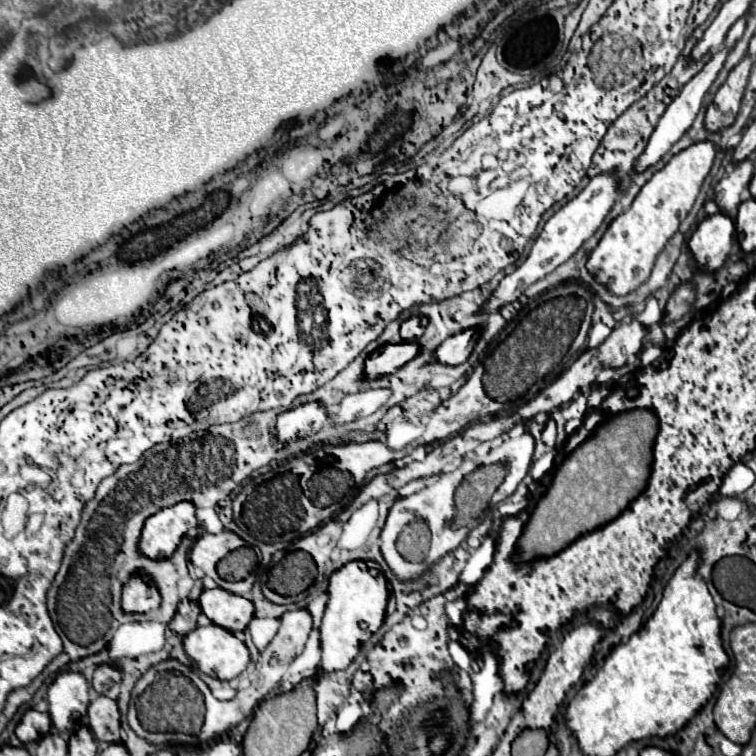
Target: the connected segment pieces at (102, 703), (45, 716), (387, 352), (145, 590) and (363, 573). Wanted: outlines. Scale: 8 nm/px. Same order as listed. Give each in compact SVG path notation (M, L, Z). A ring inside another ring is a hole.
M103 693L95 695L91 699L91 705L87 709L87 725L91 727L91 733L95 735L97 741L111 743L111 741L121 741L119 739L119 707L117 699L111 699Z
M29 709L25 711L21 723L15 729L15 735L19 737L19 741L23 745L27 745L29 741L37 741L39 735L47 735L51 731L51 719L47 711L37 711L37 709Z
M401 341L395 345L393 343L381 345L365 361L367 377L387 375L391 371L397 371L401 365L411 361L419 351L421 351L421 345L417 341Z
M133 571L123 585L123 611L145 613L157 609L159 601L157 585L143 571Z
M351 561L347 565L343 565L341 569L337 569L329 579L327 591L329 591L329 601L327 601L327 609L325 609L323 623L321 623L323 655L321 655L321 663L319 663L319 671L323 671L323 673L339 671L353 663L353 659L359 651L361 639L371 637L371 633L375 633L381 627L381 623L385 619L389 597L391 597L387 579L383 575L379 575L379 577L369 575L365 561ZM361 623L367 623L367 627L361 629Z

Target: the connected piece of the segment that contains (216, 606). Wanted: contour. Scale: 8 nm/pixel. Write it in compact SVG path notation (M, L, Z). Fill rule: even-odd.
M221 587L205 589L199 597L199 605L201 605L201 611L213 623L217 623L221 627L227 627L233 633L243 631L249 625L249 621L253 617L253 611L255 611L251 599L229 593Z

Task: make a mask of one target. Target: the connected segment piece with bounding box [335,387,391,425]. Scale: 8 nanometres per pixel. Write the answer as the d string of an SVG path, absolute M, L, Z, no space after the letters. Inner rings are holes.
M387 387L367 389L367 391L359 391L359 393L347 395L347 397L341 401L341 405L339 405L341 409L339 409L339 415L335 417L335 423L341 425L341 423L353 421L353 419L357 419L357 417L371 415L371 413L375 413L381 405L385 405L389 397L391 397L391 389L387 389Z

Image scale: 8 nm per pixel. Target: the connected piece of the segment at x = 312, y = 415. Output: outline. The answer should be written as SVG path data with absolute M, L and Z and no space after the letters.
M319 401L297 405L277 417L277 443L285 445L301 435L317 433L327 419L325 407Z

